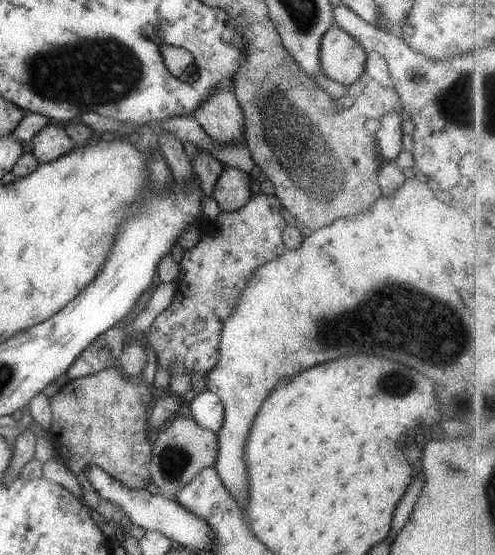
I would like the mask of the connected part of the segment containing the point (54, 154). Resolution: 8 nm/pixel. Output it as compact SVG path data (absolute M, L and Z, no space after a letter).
M47 124L33 136L32 153L41 164L53 161L77 147L65 127L59 126Z

